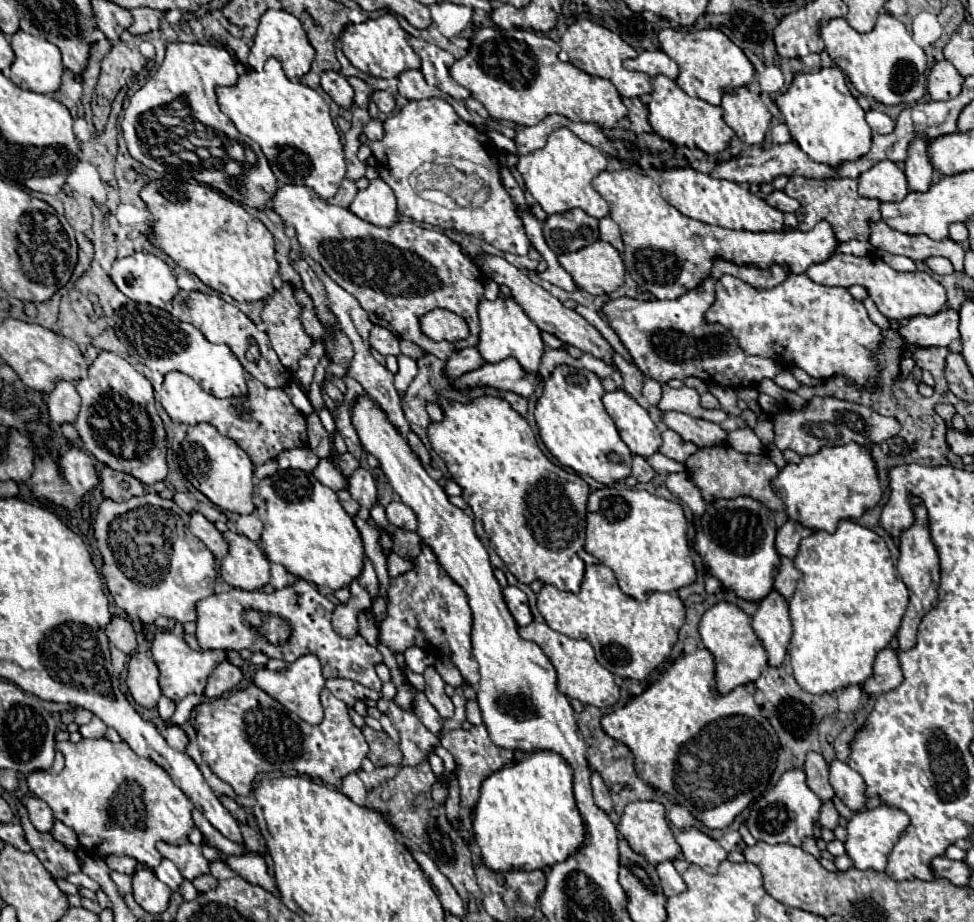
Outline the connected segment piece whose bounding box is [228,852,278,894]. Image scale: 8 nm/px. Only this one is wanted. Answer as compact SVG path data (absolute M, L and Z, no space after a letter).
M244 852L238 856L228 856L228 866L234 868L250 884L258 884L258 886L270 890L272 894L278 894L274 878L268 876L268 872L266 872L266 862L264 862L262 854Z

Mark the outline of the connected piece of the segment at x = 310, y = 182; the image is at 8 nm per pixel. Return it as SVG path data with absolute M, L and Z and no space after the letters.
M268 58L262 72L256 72L248 65L236 86L218 88L216 94L222 112L236 124L240 134L260 144L278 178L278 186L304 184L312 188L316 196L324 200L332 198L346 176L346 158L328 104L316 90L286 78L282 64L276 58Z

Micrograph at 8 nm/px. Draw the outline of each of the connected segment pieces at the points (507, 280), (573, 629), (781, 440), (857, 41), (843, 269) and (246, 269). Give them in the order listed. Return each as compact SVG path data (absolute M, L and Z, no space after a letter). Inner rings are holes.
M480 256L482 260L482 270L492 276L494 282L498 284L506 284L514 296L514 300L522 306L522 310L526 312L526 316L540 328L540 330L546 330L550 334L554 334L556 338L560 338L562 342L568 342L576 348L580 348L582 352L588 352L596 358L604 358L608 364L612 364L612 346L600 336L600 332L590 326L578 312L570 310L570 308L564 308L560 300L556 300L552 294L548 294L544 288L540 288L538 284L534 284L522 270L518 270L516 266L508 264L504 258L498 258L498 256Z
M604 564L586 566L586 576L582 582L582 590L578 594L562 592L556 586L546 584L538 594L538 610L552 630L574 640L590 642L594 646L598 662L604 668L608 668L612 674L620 678L632 680L644 680L650 672L658 668L658 664L662 664L670 656L672 646L678 640L678 630L684 622L684 602L678 598L676 592L654 592L646 602L638 602L620 590L614 572Z
M812 398L804 410L784 408L772 420L774 420L774 444L780 450L792 448L800 456L816 454L824 446L842 446L848 442L856 442L860 446L872 446L898 434L898 422L894 422L894 418L886 418L868 406L842 402L838 398Z
M880 14L878 24L868 34L856 32L844 18L832 18L828 24L822 26L820 36L830 58L850 78L852 86L864 96L872 96L886 106L910 104L924 96L928 68L926 54L912 40L906 26L892 14Z
M836 254L822 264L810 266L810 270L806 274L814 282L824 284L824 286L842 286L842 288L852 286L852 284L864 286L868 290L870 298L874 300L874 304L878 306L878 310L886 318L892 318L892 320L904 320L904 318L910 318L910 316L916 316L916 314L934 316L946 306L946 290L932 276L922 274L922 272L910 274L910 272L892 270L888 264L882 262L880 256L874 256L874 254L866 254L862 258Z
M154 180L140 192L148 210L156 218L150 232L150 242L164 250L180 268L196 274L208 288L228 294L238 302L266 300L274 294L274 276L278 274L278 262L274 258L274 236L254 216L250 216L240 204L222 196L218 190L206 184L190 184L184 180Z

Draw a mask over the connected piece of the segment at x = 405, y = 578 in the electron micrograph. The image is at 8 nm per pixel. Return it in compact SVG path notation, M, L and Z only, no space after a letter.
M422 542L422 552L418 556L418 560L414 558L414 562L418 562L418 568L396 576L390 580L390 588L388 588L388 616L382 622L380 628L380 640L392 650L392 652L404 652L408 646L426 646L426 638L434 644L436 650L448 654L452 658L452 662L458 666L458 670L462 672L464 680L470 686L478 686L478 662L474 662L472 656L472 642L470 642L470 630L472 630L472 610L466 598L466 592L446 574L446 570L442 570L434 550L430 550L430 546L426 546Z

